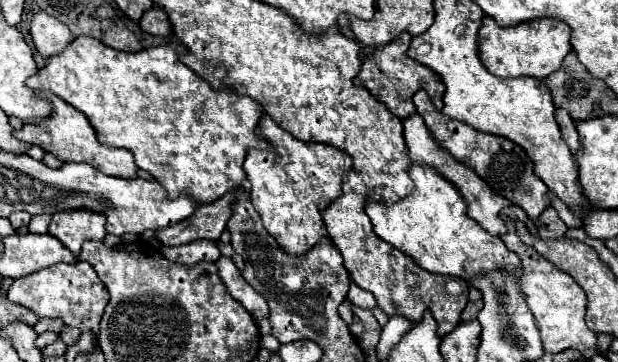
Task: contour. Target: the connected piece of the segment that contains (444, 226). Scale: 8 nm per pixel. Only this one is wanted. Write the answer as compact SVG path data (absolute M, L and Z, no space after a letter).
M413 164L409 174L415 180L415 190L409 198L399 200L395 206L383 206L367 200L367 216L371 218L373 232L381 240L389 242L429 272L459 276L467 282L487 270L499 268L505 272L515 272L521 266L519 256L507 250L499 236L489 234L467 216L467 206L451 182L429 166L419 164Z

